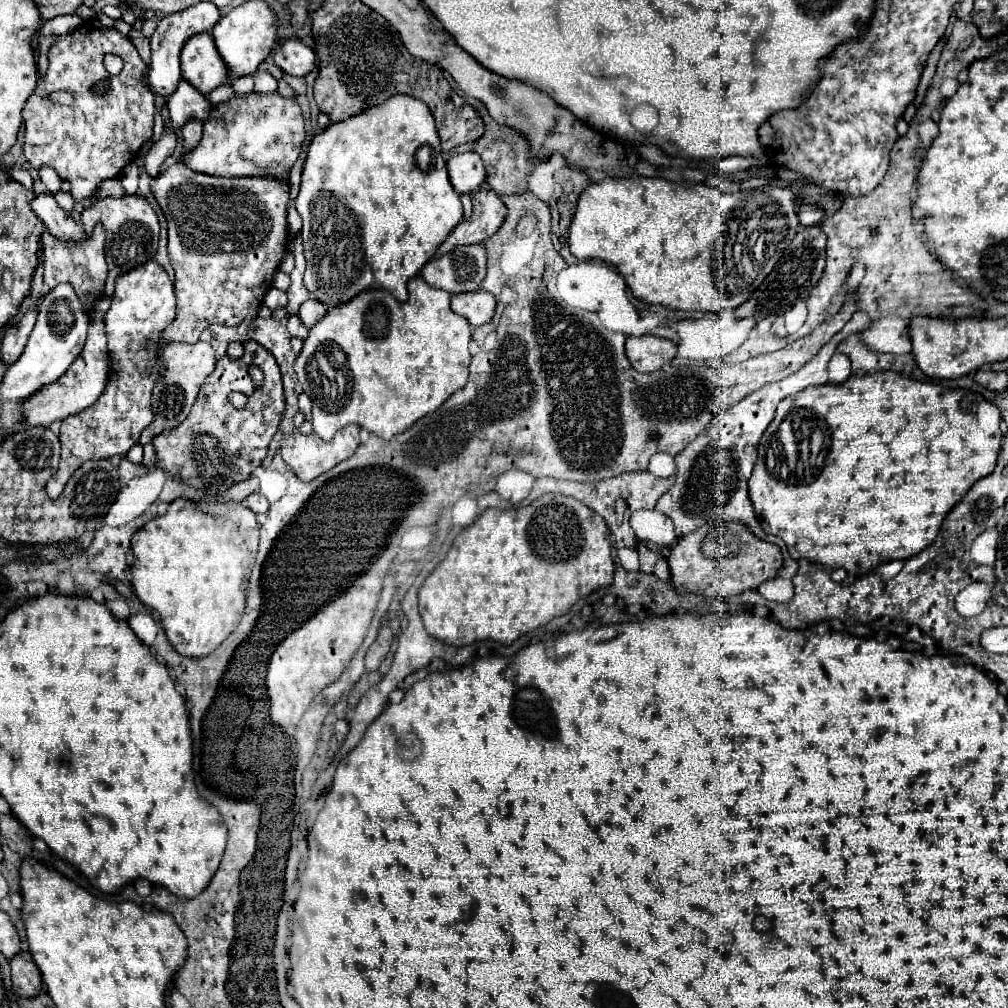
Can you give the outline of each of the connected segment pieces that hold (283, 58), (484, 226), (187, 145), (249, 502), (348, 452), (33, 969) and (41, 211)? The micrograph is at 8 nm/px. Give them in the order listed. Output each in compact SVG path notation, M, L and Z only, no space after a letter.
M291 38L273 52L273 62L291 76L307 76L315 68L315 52L301 40Z
M479 190L479 192L475 192L475 194L473 194L473 214L471 214L471 218L469 218L469 220L463 220L463 222L449 234L449 238L445 240L445 244L439 248L437 256L443 256L443 254L451 252L451 250L457 248L457 246L463 246L463 244L481 244L481 242L485 242L485 240L491 238L491 236L499 230L499 226L503 224L505 212L507 212L505 204L501 202L501 198L499 198L493 190Z
M191 120L187 122L183 128L181 128L181 134L183 134L183 154L191 152L199 140L201 140L201 122L199 120Z
M259 492L251 494L243 504L245 504L249 510L253 510L255 514L265 514L265 512L269 510L269 502L267 502L267 498L261 496Z
M351 424L343 430L337 432L337 436L331 440L331 442L323 442L317 434L311 434L311 436L305 436L301 432L295 432L293 436L287 436L281 440L279 444L279 454L281 458L285 460L285 464L303 480L303 482L311 482L315 480L317 476L329 472L331 468L335 468L339 462L347 460L353 456L353 452L357 450L359 446L359 426Z
M21 956L11 958L11 978L13 978L13 990L23 996L39 996L43 990L43 980L39 978L39 968L33 960L21 960Z
M39 194L33 200L33 212L43 220L47 230L59 240L59 242L81 242L85 240L83 226L77 224L69 212L57 206L53 194Z

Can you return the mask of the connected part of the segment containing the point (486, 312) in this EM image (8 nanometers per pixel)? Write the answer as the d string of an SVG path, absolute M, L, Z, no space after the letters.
M485 290L455 294L451 296L451 310L467 318L471 326L483 326L491 322L495 314L495 296Z

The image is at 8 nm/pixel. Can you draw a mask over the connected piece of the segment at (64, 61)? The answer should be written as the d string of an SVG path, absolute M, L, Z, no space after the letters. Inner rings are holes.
M91 18L83 22L75 32L59 36L57 44L49 50L49 68L43 80L37 82L33 96L27 98L27 104L23 106L23 124L25 124L25 158L27 162L39 170L43 166L51 166L61 180L71 182L71 196L81 202L89 198L97 186L107 178L119 178L123 168L131 164L139 152L139 148L153 136L153 114L155 114L155 96L149 92L149 88L143 82L143 76L147 72L147 62L137 54L133 42L121 34L115 28L103 26L97 18ZM105 54L117 54L123 58L123 70L109 78L103 56ZM107 80L107 92L93 92L93 86ZM65 90L73 94L73 104L59 106L49 100L51 92Z

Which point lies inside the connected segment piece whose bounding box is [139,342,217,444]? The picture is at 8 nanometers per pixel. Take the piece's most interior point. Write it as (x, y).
(185, 366)

